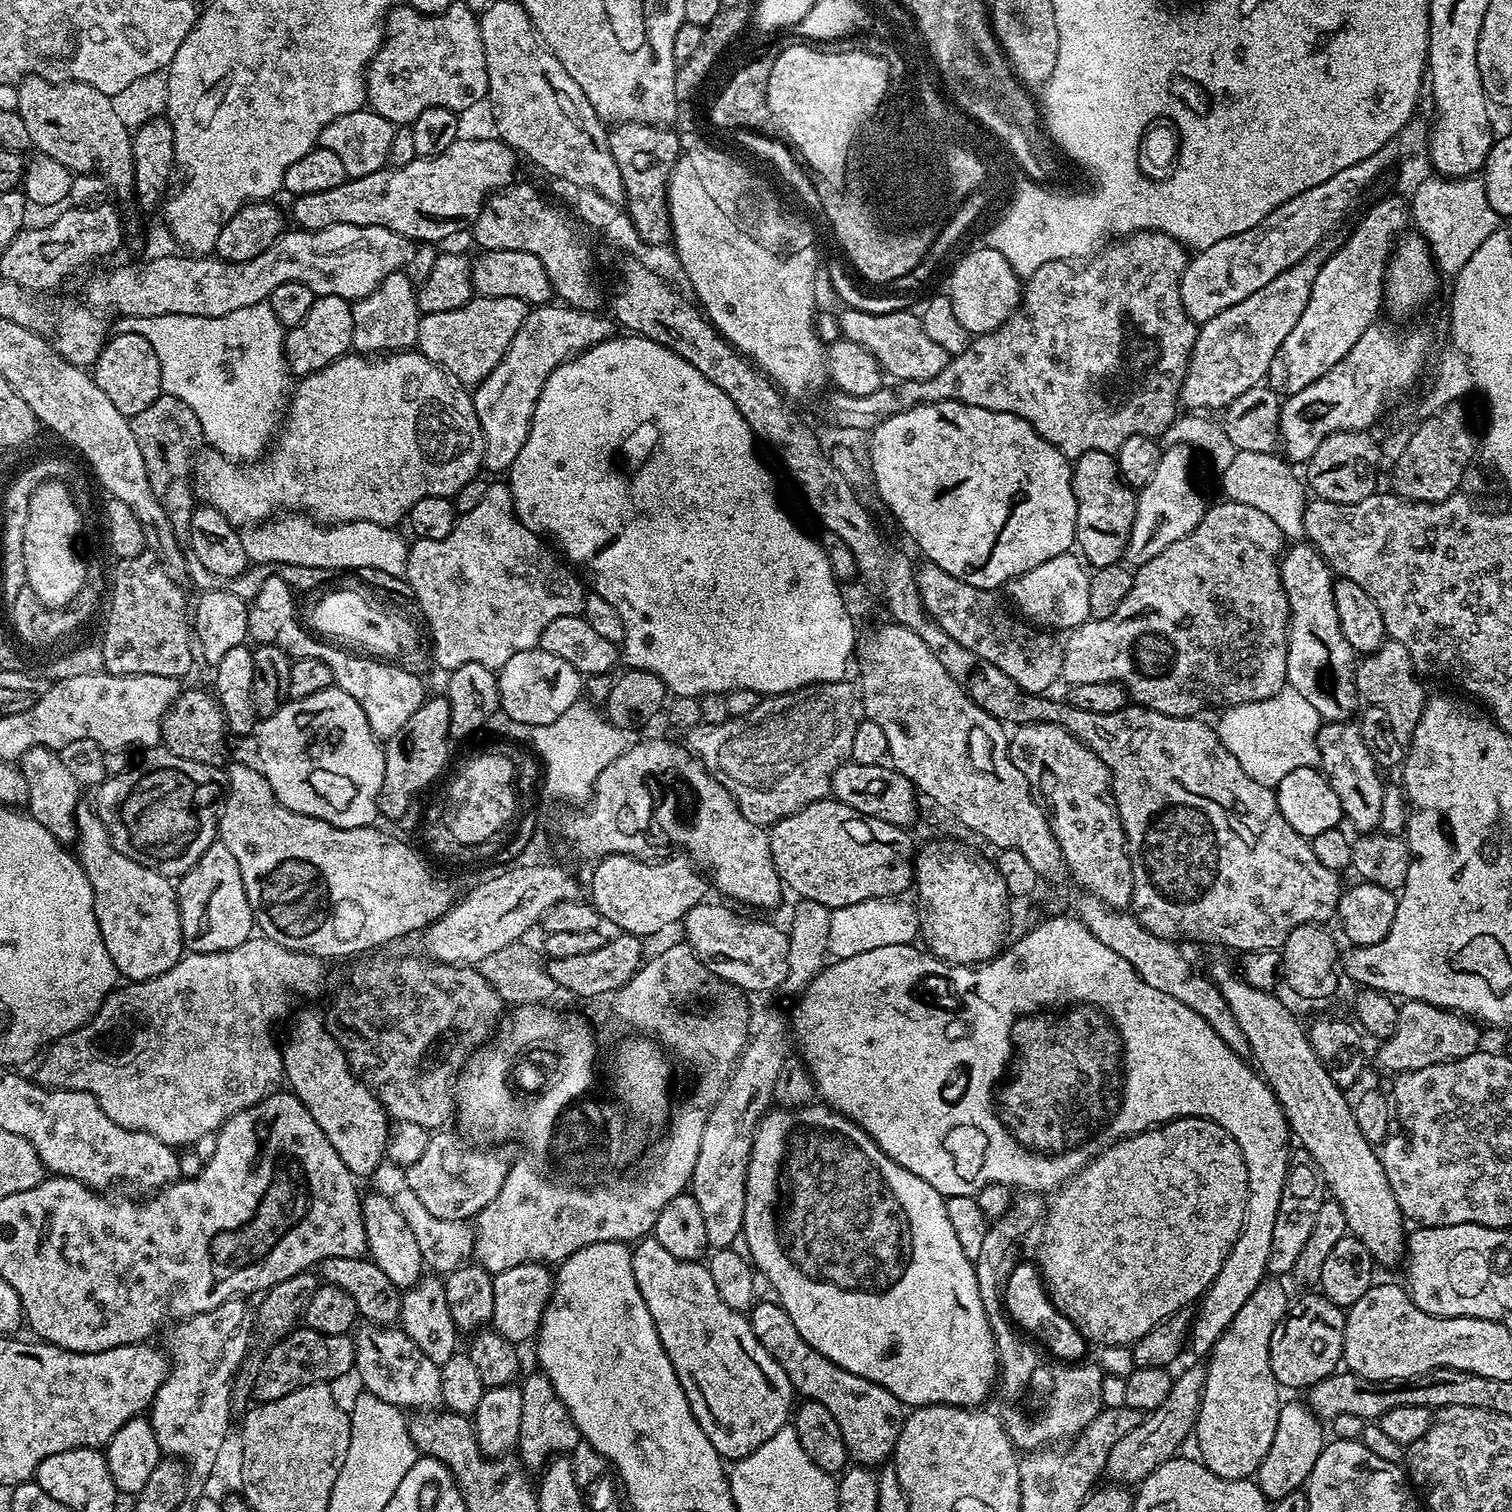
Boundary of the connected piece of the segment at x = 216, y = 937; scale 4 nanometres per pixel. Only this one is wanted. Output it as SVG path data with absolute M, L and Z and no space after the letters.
M217 842L208 847L197 864L179 877L175 889L184 947L188 952L230 950L253 935L254 917L242 882L242 870L238 870L234 854L224 844Z

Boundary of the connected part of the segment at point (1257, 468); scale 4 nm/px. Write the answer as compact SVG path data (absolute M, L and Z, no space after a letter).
M1237 451L1232 463L1221 471L1224 496L1232 501L1252 506L1273 519L1285 537L1298 540L1304 536L1304 505L1306 490L1303 483L1294 476L1291 465L1273 453L1258 451Z

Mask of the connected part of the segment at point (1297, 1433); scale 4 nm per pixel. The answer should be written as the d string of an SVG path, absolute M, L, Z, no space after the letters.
M1285 1403L1281 1407L1276 1436L1258 1471L1259 1486L1272 1502L1289 1496L1291 1492L1303 1489L1307 1485L1312 1472L1316 1469L1318 1458L1326 1447L1325 1425L1315 1412L1309 1410L1303 1403L1300 1404Z

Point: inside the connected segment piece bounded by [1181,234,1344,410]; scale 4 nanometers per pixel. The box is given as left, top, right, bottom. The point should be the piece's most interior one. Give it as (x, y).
(1232, 353)

